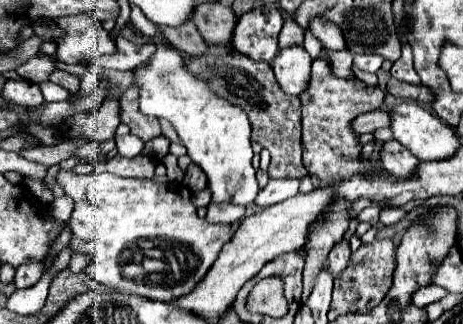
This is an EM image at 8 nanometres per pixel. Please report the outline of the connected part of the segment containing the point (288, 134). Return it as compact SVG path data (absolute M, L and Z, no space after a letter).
M221 51L207 53L203 57L187 57L187 67L197 77L205 79L219 95L229 99L233 105L243 107L253 125L251 139L265 147L271 153L269 177L307 177L307 169L301 161L301 103L297 97L285 95L275 81L269 63L253 61L237 51Z

